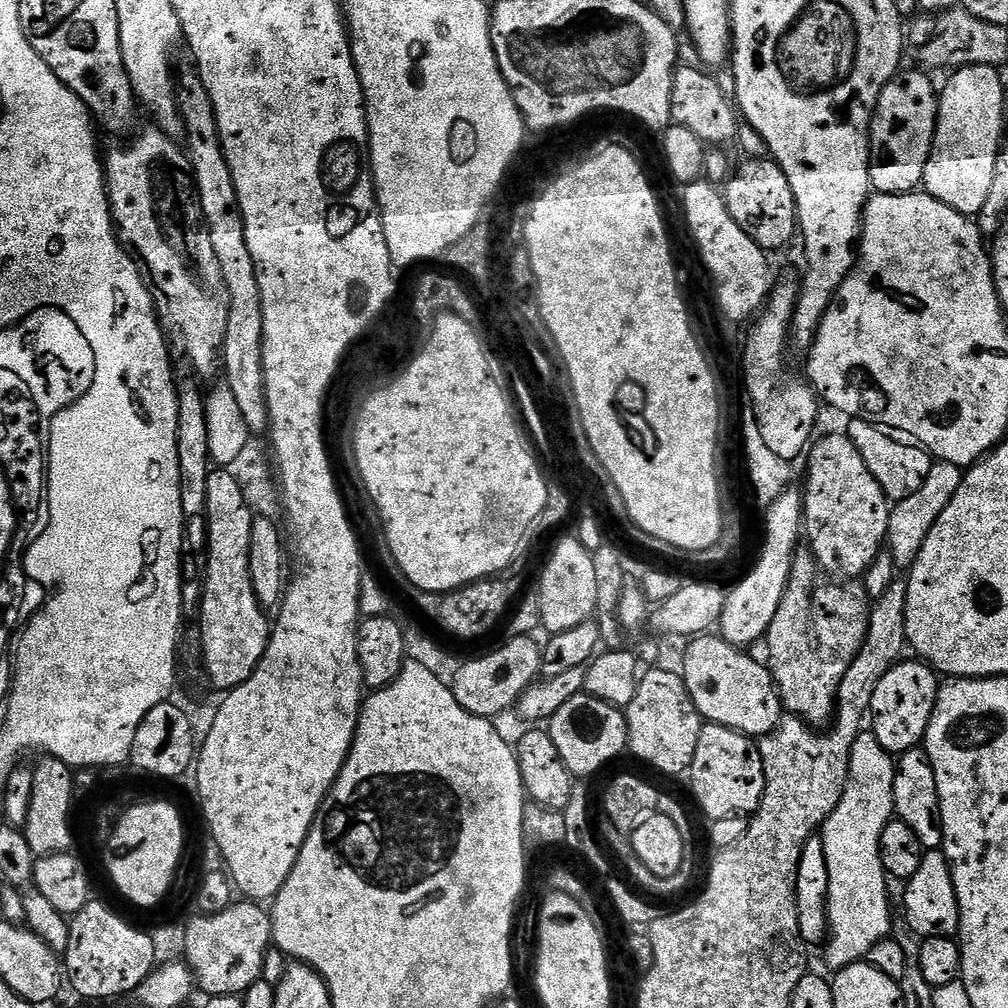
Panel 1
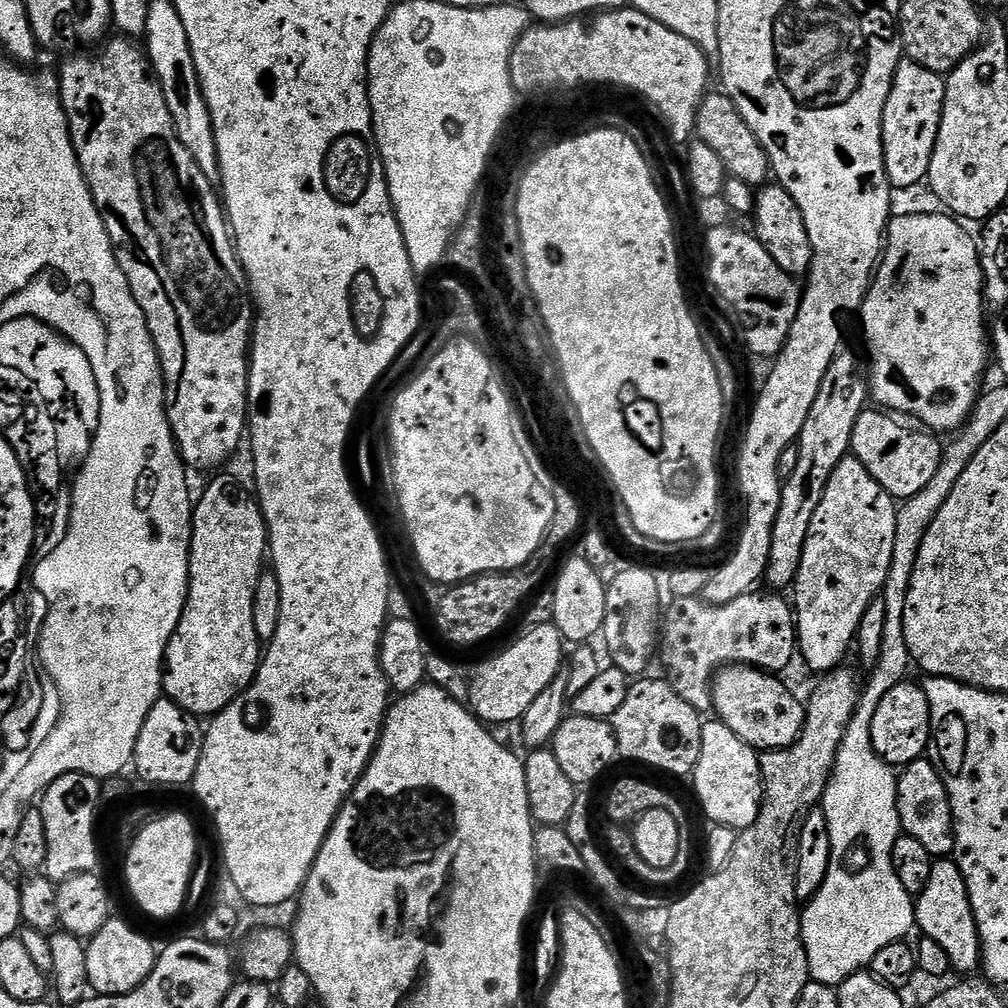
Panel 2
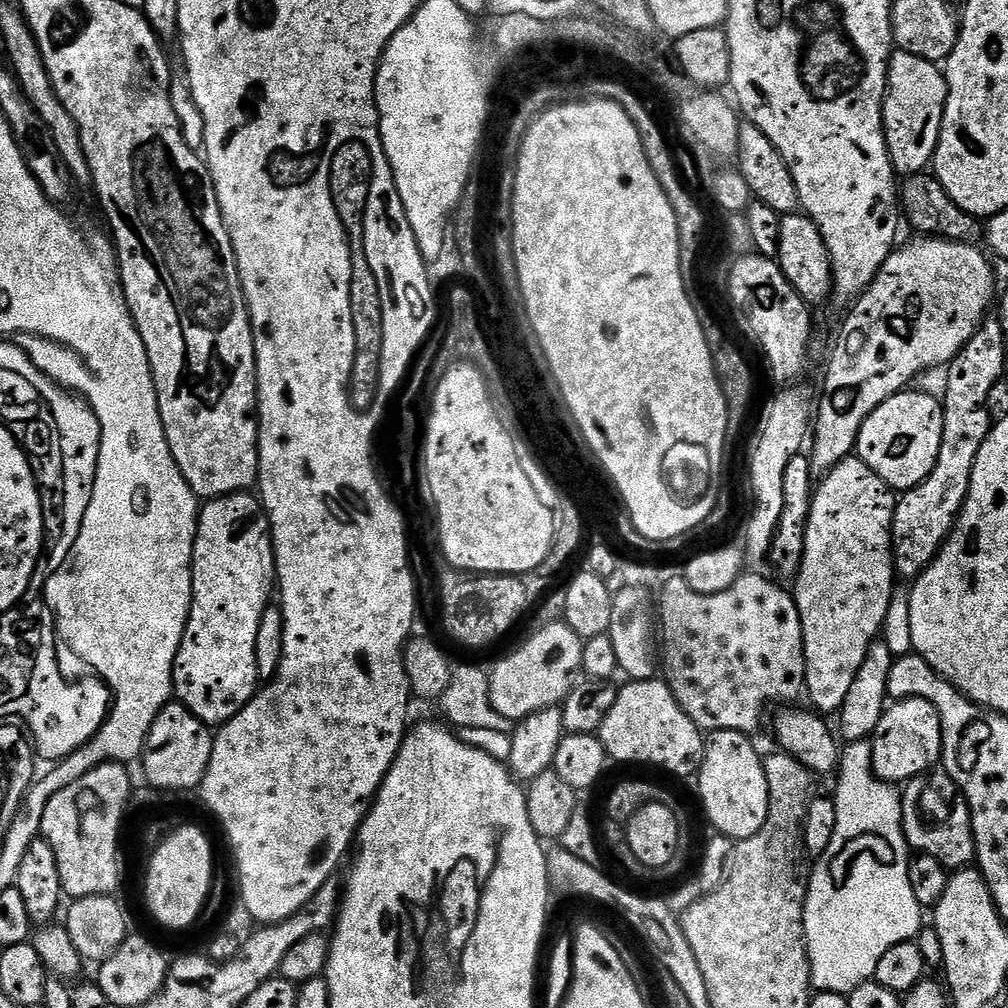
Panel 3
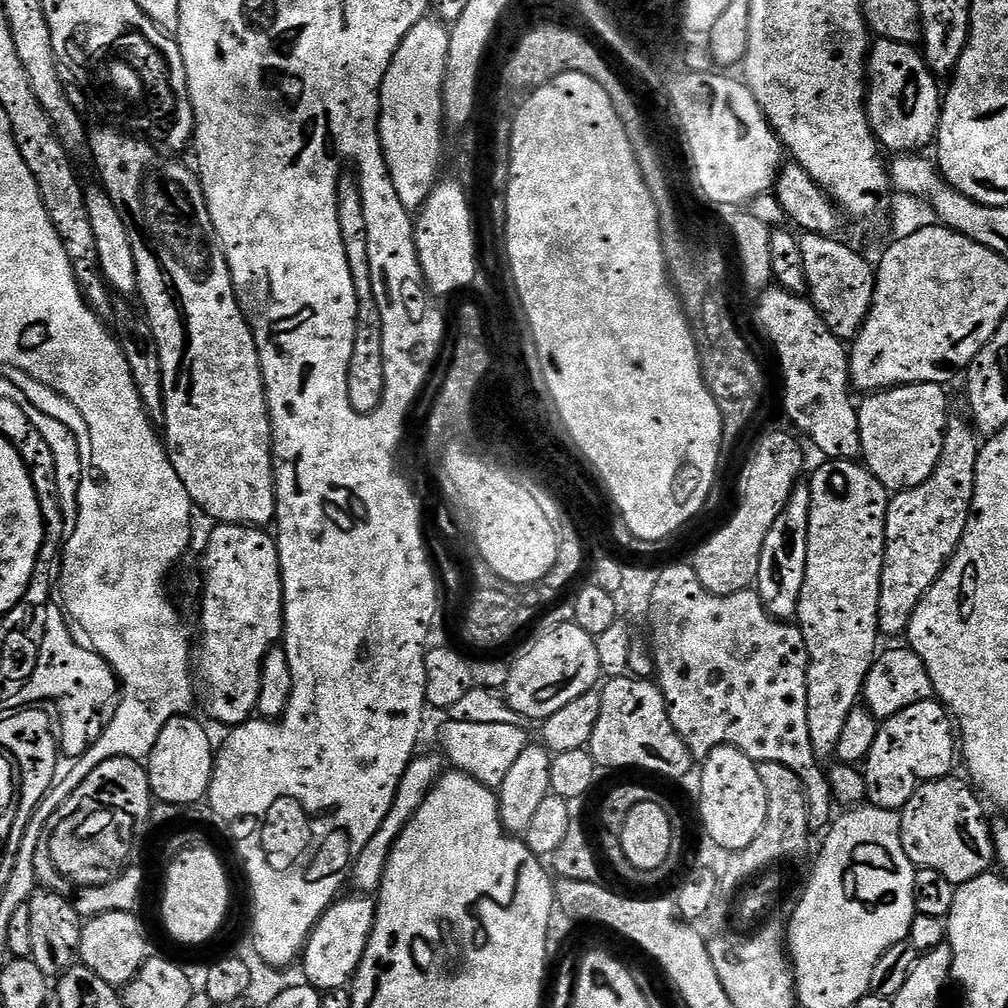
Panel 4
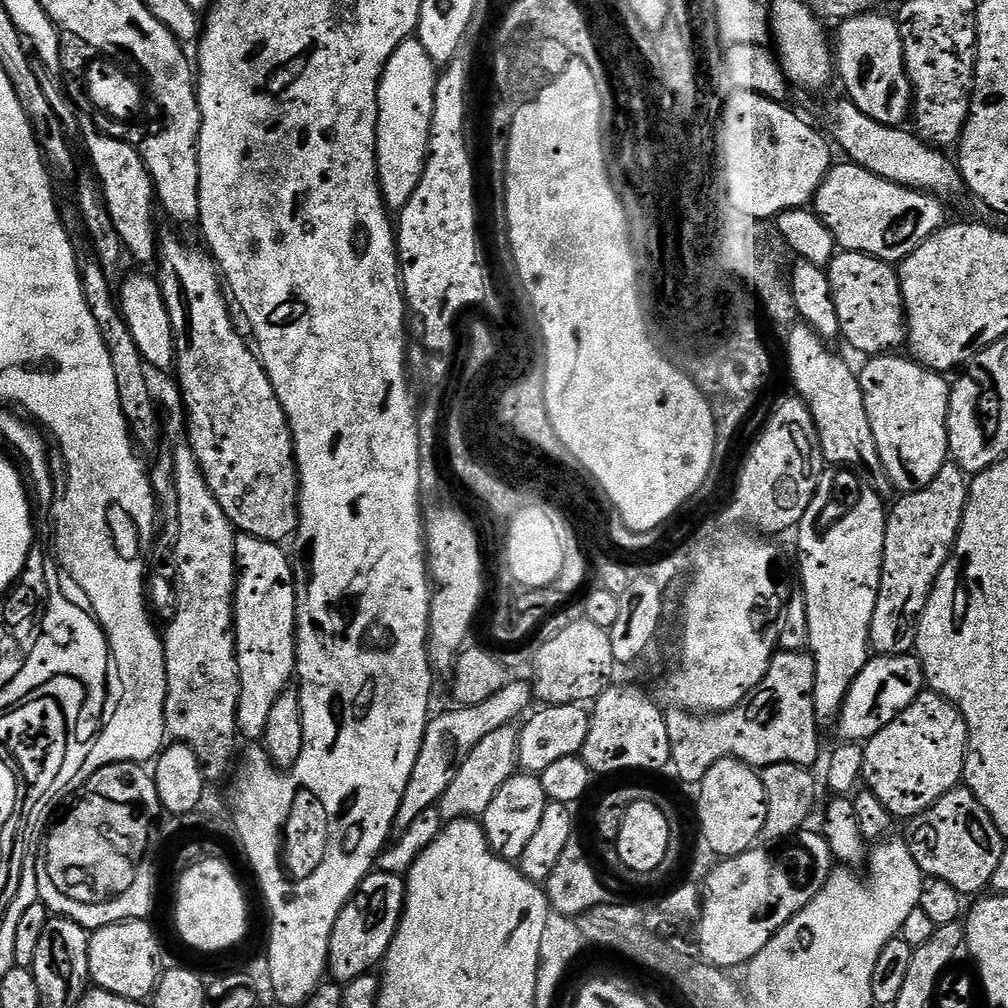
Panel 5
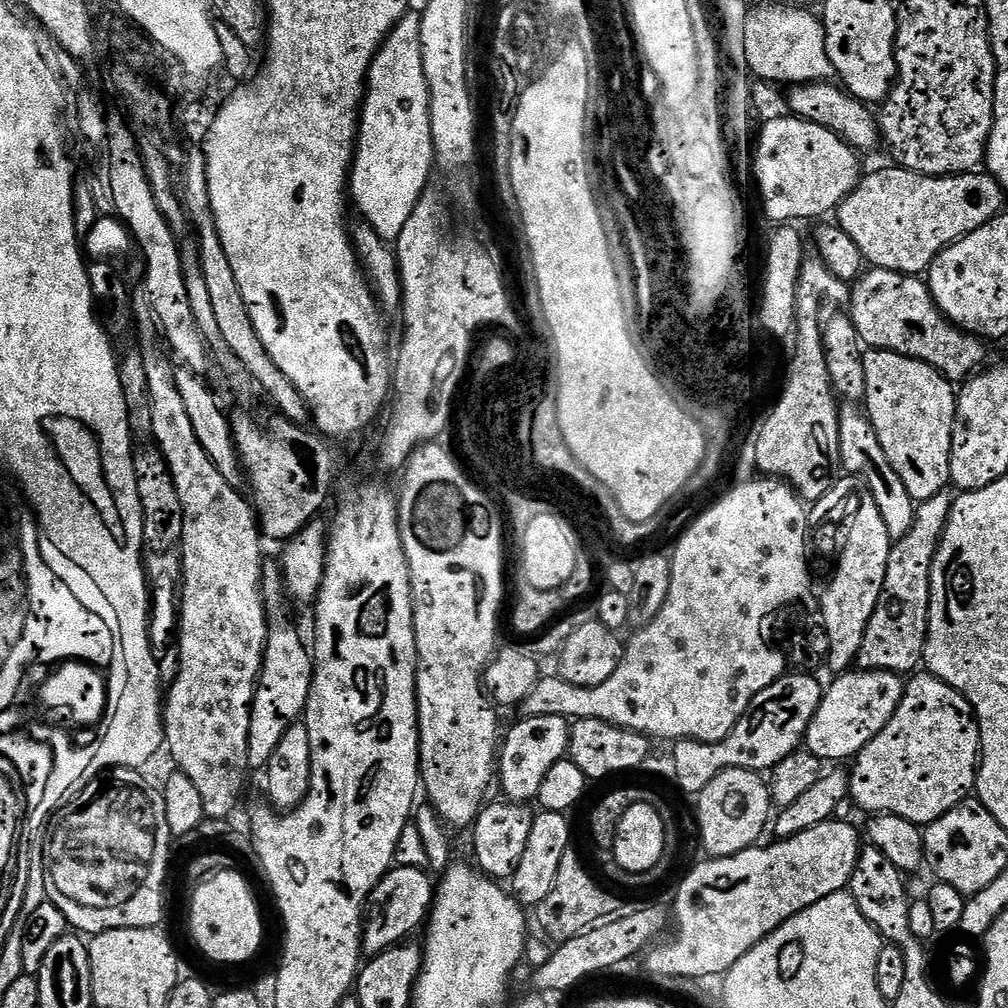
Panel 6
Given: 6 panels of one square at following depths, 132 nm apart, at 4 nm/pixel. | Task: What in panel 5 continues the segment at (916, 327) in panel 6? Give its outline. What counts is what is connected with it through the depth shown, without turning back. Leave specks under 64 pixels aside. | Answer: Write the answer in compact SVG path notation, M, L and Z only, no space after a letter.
M837 251L826 269L843 343L848 343L864 358L891 353L905 343L906 317L900 273L885 260L861 252Z

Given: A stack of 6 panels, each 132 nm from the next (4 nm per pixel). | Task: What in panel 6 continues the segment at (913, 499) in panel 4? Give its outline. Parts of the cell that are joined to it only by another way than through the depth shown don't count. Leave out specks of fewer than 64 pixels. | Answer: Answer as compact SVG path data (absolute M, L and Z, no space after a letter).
M945 490L934 494L934 498L919 501L910 534L893 543L890 562L886 566L886 582L882 586L878 606L874 606L874 614L866 626L866 634L860 647L858 664L863 671L912 674L921 667L928 637L932 563L936 551L940 549L940 539L952 512L954 496L950 493L951 491Z

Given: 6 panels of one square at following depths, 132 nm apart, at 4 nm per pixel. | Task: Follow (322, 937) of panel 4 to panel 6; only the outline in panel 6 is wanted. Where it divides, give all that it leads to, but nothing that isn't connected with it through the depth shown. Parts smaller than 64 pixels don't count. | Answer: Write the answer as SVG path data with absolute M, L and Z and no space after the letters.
M392 867L378 882L366 905L366 915L362 921L363 951L373 957L407 941L411 937L408 935L427 921L433 899L434 880L425 869Z

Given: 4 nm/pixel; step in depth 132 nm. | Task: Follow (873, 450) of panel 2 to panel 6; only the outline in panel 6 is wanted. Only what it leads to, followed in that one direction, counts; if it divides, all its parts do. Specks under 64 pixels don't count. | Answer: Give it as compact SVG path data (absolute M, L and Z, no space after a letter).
M865 351L864 369L866 370L864 400L866 405L868 404L866 415L878 434L878 442L882 442L882 450L886 450L886 458L890 458L890 466L894 466L894 471L898 473L898 478L902 478L906 490L910 490L913 500L919 502L926 498L934 498L934 494L949 487L952 479L950 458L952 431L956 425L957 389L938 369L932 368L926 362L893 352Z

